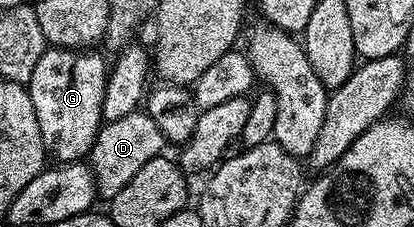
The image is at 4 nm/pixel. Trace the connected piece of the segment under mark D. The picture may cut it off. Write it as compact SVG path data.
M146 110L129 113L129 117L121 117L121 121L104 122L91 146L89 156L98 198L110 201L117 193L121 193L121 189L125 189L125 185L129 185L132 177L145 164L153 161L153 157L164 154L164 151L165 140L161 129L157 129L157 121L153 121L153 117Z

